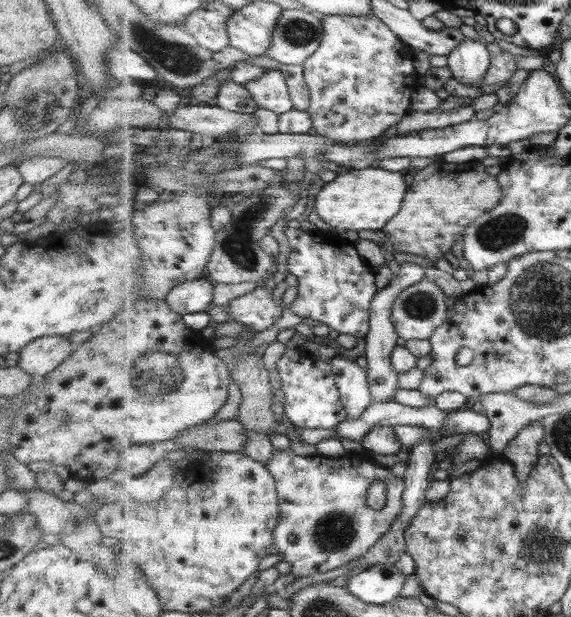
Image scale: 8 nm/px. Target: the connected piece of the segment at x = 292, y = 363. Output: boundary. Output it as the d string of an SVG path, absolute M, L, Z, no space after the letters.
M301 349L285 350L285 354L277 362L277 370L281 381L280 389L285 396L284 412L296 427L333 430L349 418L346 407L341 402L332 360L319 360L303 353Z

